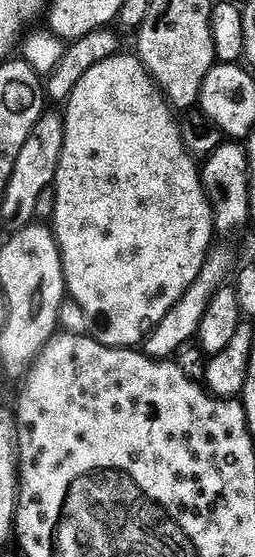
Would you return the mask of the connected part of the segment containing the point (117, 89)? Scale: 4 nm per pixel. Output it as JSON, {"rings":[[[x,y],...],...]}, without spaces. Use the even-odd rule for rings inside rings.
{"rings":[[[118,53],[92,65],[91,69],[80,78],[75,89],[64,104],[63,118],[65,123],[65,140],[62,155],[58,161],[55,186],[55,213],[51,220],[51,230],[57,237],[57,248],[61,251],[61,264],[65,270],[65,285],[68,294],[87,313],[92,338],[108,347],[136,348],[144,344],[150,333],[167,317],[167,313],[187,293],[187,289],[197,280],[199,273],[205,268],[205,261],[211,254],[209,246],[215,236],[213,221],[213,204],[205,193],[201,183],[201,173],[194,156],[190,155],[181,136],[178,116],[170,106],[164,94],[159,90],[148,68],[136,54]]]}

